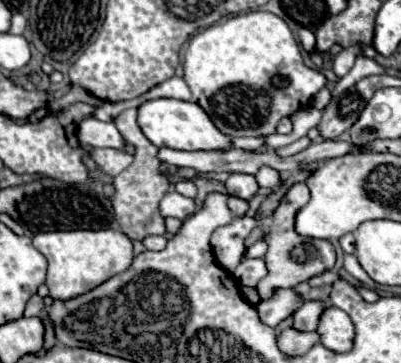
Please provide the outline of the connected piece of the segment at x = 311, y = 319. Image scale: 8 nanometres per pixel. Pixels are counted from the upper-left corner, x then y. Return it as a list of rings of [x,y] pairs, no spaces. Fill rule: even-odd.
[[[305,301],[305,303],[301,305],[301,309],[297,309],[297,311],[293,313],[293,327],[295,327],[297,331],[315,331],[323,309],[325,309],[325,303]]]

